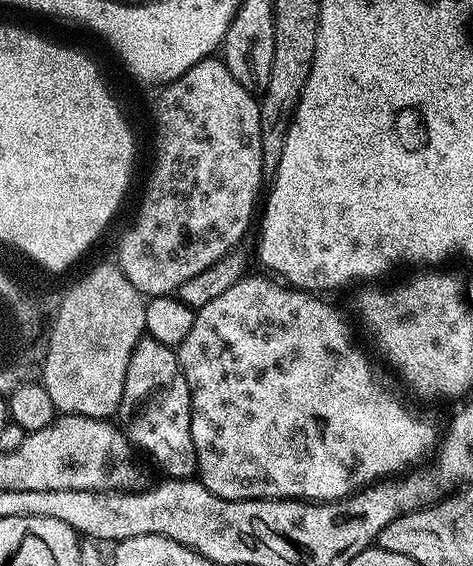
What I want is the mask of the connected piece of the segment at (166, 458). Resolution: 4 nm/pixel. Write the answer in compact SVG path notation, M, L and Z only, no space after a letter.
M150 335L136 343L130 366L126 366L123 407L132 415L126 427L129 441L135 447L137 444L164 471L165 477L190 480L197 475L190 386L180 369L179 355Z

